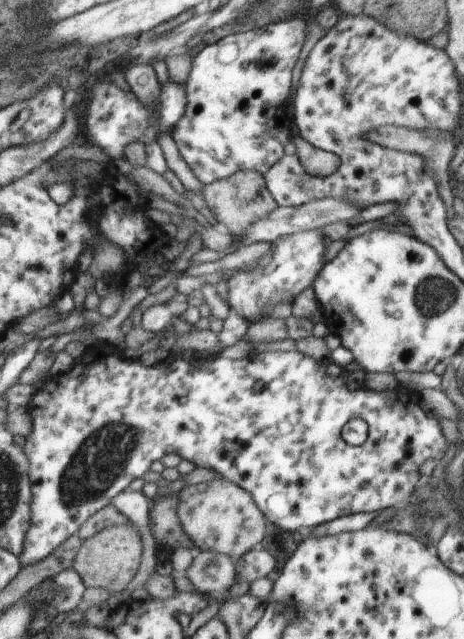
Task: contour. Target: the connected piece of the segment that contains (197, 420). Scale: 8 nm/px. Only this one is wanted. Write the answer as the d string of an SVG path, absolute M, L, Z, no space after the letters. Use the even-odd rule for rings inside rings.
M102 342L89 348L69 373L51 376L50 386L44 386L34 393L30 400L30 414L33 420L31 433L26 437L24 453L28 458L29 478L32 482L31 520L26 536L24 552L18 558L21 561L21 568L25 569L31 564L44 560L52 554L57 546L64 540L70 538L74 532L80 532L80 528L104 507L110 508L112 499L120 494L132 480L143 478L146 472L150 471L150 464L160 460L164 454L176 452L182 459L194 464L195 467L212 468L216 474L223 479L236 483L248 491L254 498L254 502L270 519L272 524L285 532L300 532L300 528L314 528L318 524L325 524L334 521L340 516L348 516L359 513L378 513L384 508L390 508L404 498L408 498L420 478L420 466L426 462L426 458L439 460L444 455L448 440L444 438L438 418L431 413L424 412L419 405L418 394L408 387L390 387L386 391L375 391L364 388L351 389L347 382L350 382L349 371L343 369L332 360L319 361L299 350L289 351L252 351L247 357L241 359L229 359L225 357L196 358L185 361L178 358L157 363L153 366L146 366L139 360L130 362L124 356L124 350L116 348L108 343ZM352 418L362 418L368 424L368 437L366 441L358 446L348 445L340 435L342 426Z

